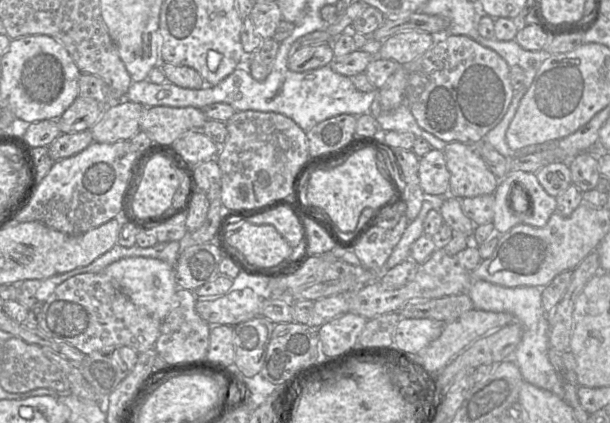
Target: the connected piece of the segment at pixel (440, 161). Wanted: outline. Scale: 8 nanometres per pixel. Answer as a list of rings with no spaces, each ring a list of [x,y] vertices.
[[[432,148],[420,157],[419,180],[425,194],[449,195],[450,172],[443,151]]]

